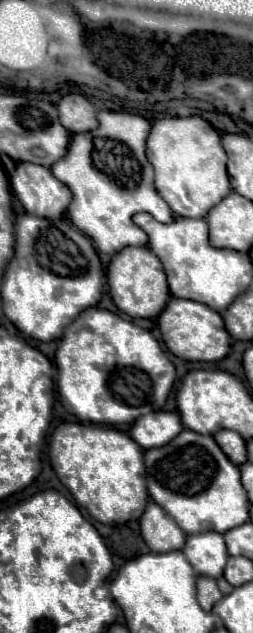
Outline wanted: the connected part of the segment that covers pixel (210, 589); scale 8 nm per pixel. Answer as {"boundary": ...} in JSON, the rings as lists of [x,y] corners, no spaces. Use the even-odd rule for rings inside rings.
{"boundary":[[[198,576],[198,598],[200,598],[200,606],[204,612],[210,612],[212,606],[222,598],[222,592],[218,590],[216,586],[216,580],[214,578],[204,578],[204,576]]]}

